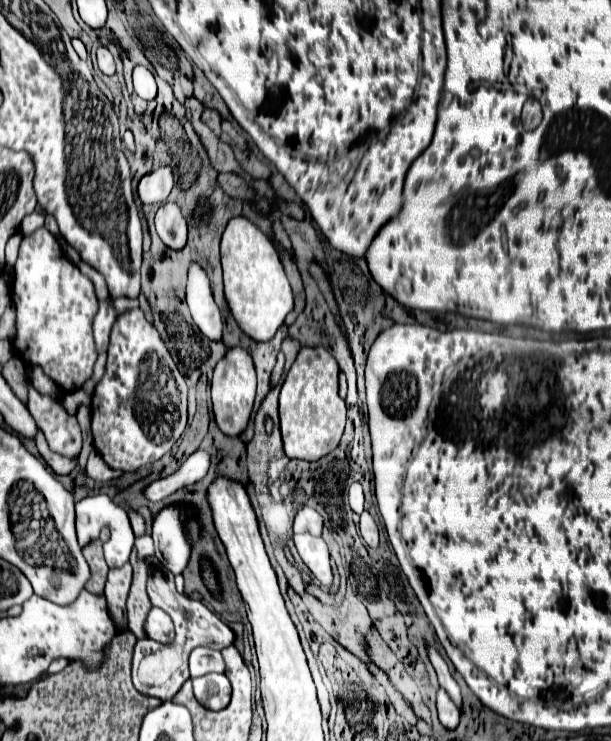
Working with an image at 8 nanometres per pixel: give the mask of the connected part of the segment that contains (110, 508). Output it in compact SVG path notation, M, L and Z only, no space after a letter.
M94 494L94 496L88 496L88 498L84 498L76 504L76 534L78 534L80 546L86 546L90 540L98 538L100 530L104 526L110 528L110 540L104 544L106 562L108 562L110 568L120 568L128 562L135 541L135 535L130 528L130 520L128 520L126 510L120 504L116 504L108 494Z

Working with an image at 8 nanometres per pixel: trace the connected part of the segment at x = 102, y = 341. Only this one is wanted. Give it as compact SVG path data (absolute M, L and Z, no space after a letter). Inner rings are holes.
M100 300L98 302L98 312L94 316L94 342L96 342L96 352L104 352L108 348L108 338L110 338L110 328L116 320L116 310L112 306L112 300Z

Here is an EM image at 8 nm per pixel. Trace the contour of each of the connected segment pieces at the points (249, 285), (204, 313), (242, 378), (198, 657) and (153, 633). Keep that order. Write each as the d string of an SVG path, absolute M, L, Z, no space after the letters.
M244 216L232 218L222 234L222 270L224 298L240 330L258 342L274 338L286 314L294 308L294 298L274 244Z
M192 264L186 284L186 302L200 332L210 340L222 338L222 316L212 298L210 282L200 264Z
M230 348L228 354L216 364L212 376L212 404L218 428L226 436L240 436L250 420L256 396L256 372L250 354L244 348Z
M194 648L190 652L190 676L204 676L210 672L224 672L224 660L218 650L212 648Z
M154 608L146 620L146 634L152 640L158 640L162 644L170 644L174 640L172 618L166 612L162 612L162 608Z

